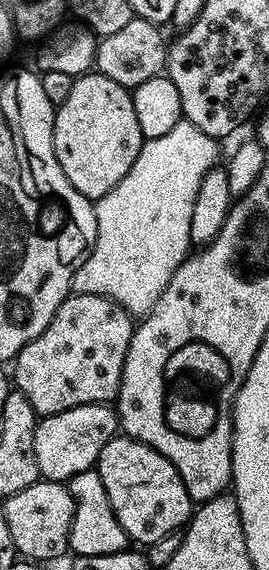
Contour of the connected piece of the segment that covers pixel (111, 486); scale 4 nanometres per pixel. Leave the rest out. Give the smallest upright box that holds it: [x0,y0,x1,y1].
[97,434,193,546]

